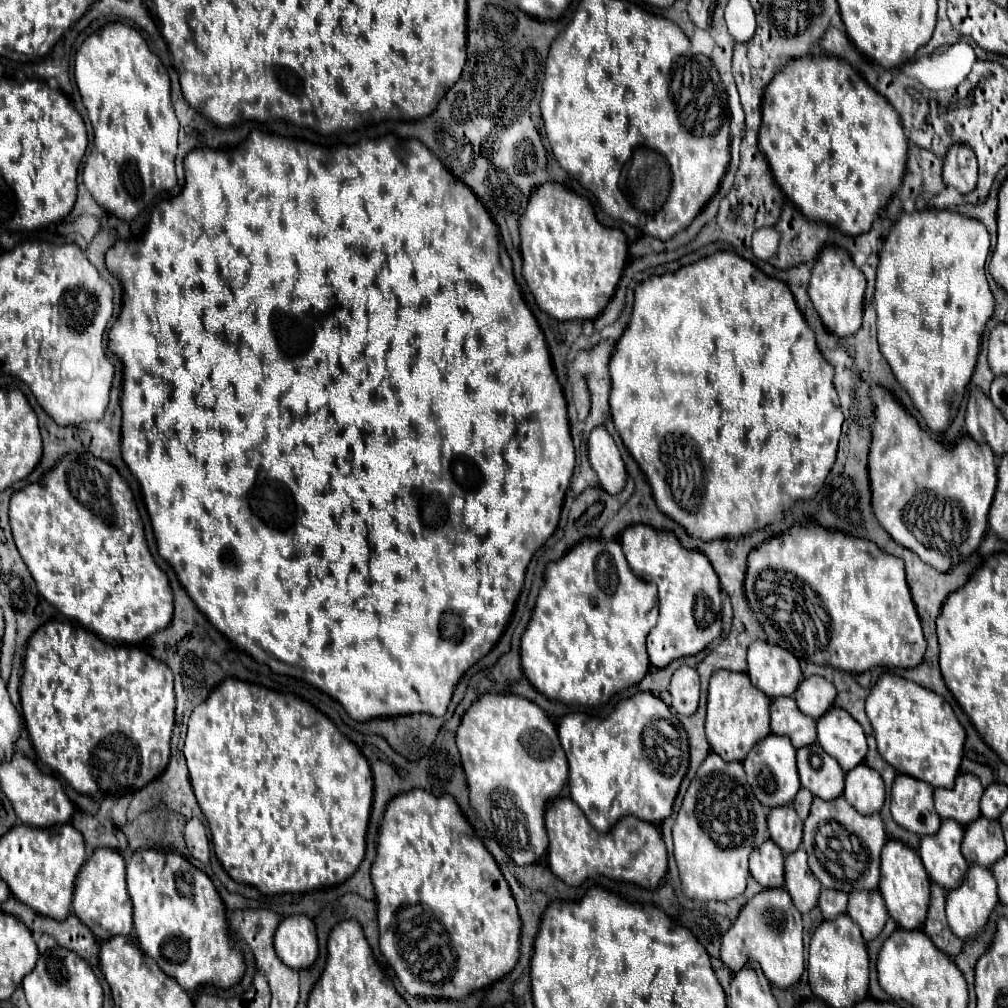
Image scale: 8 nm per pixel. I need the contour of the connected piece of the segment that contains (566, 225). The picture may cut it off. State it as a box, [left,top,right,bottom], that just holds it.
[519,181,627,321]

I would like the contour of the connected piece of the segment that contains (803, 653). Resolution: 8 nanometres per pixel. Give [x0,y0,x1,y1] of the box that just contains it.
[745,519,925,673]

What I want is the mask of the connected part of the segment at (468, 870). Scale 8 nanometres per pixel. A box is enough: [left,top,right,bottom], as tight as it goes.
[371,789,519,999]

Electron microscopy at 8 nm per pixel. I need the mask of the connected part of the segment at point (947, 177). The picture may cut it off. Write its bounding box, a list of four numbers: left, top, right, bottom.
[943,143,977,195]

